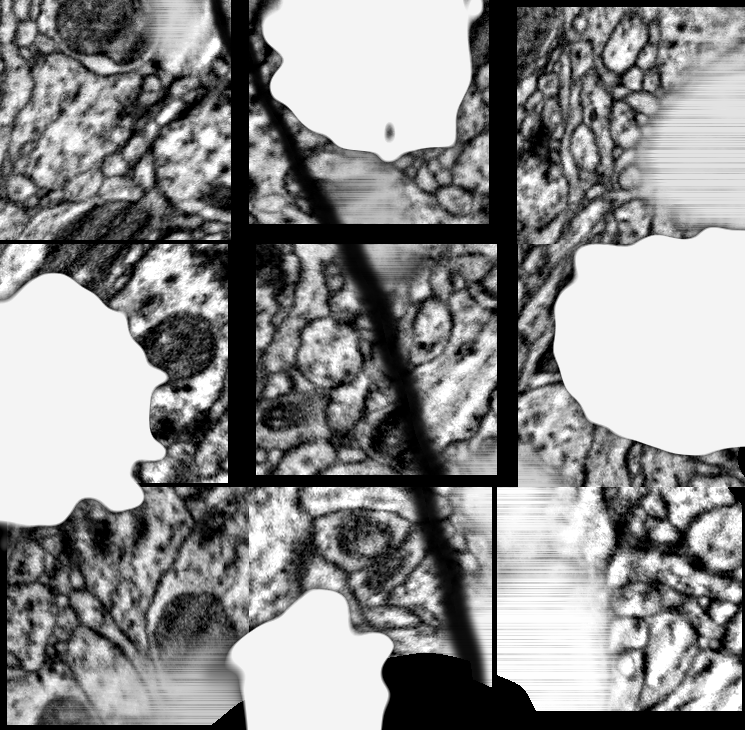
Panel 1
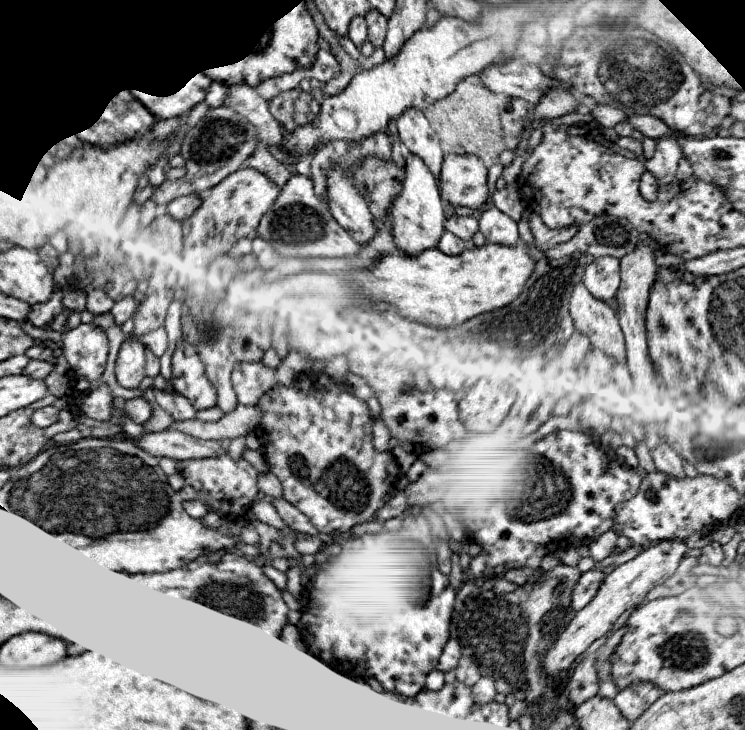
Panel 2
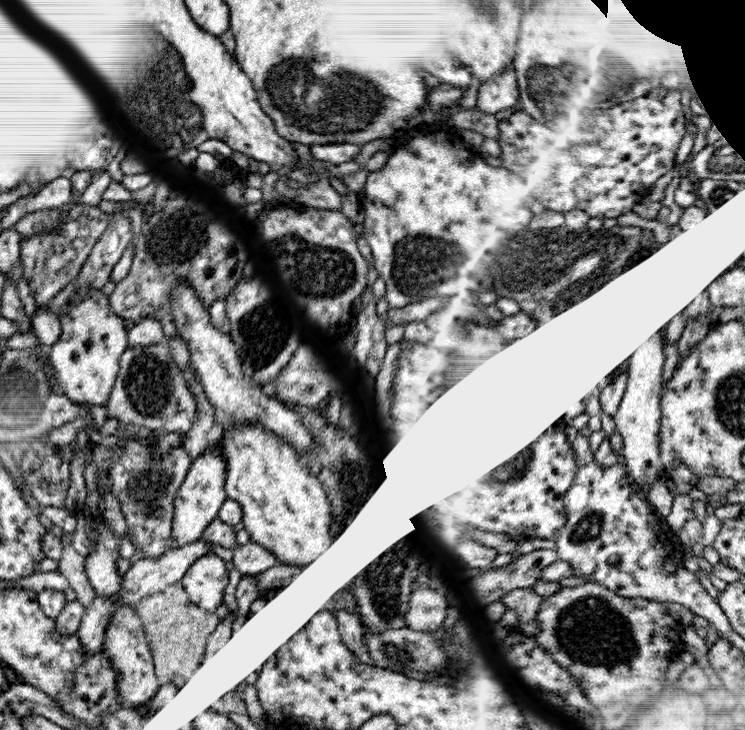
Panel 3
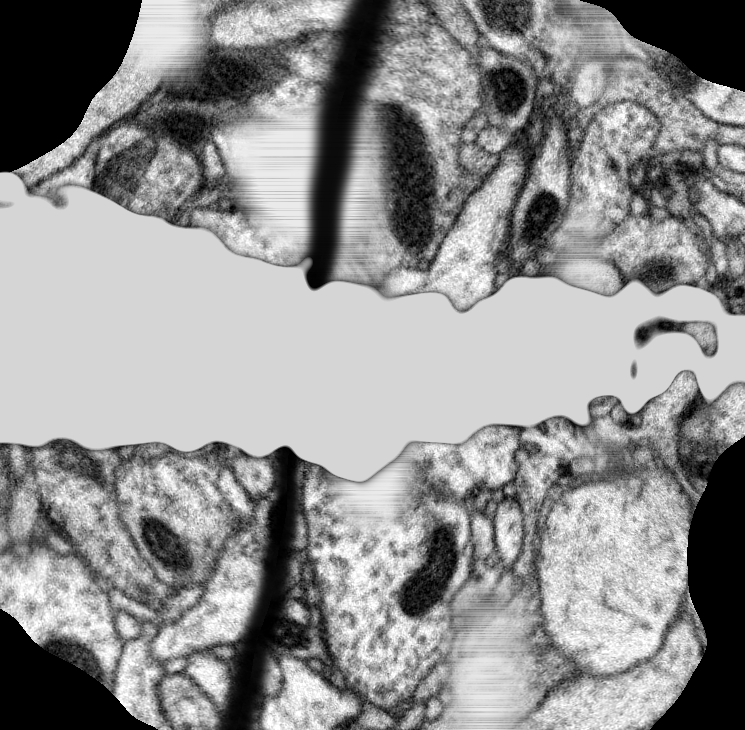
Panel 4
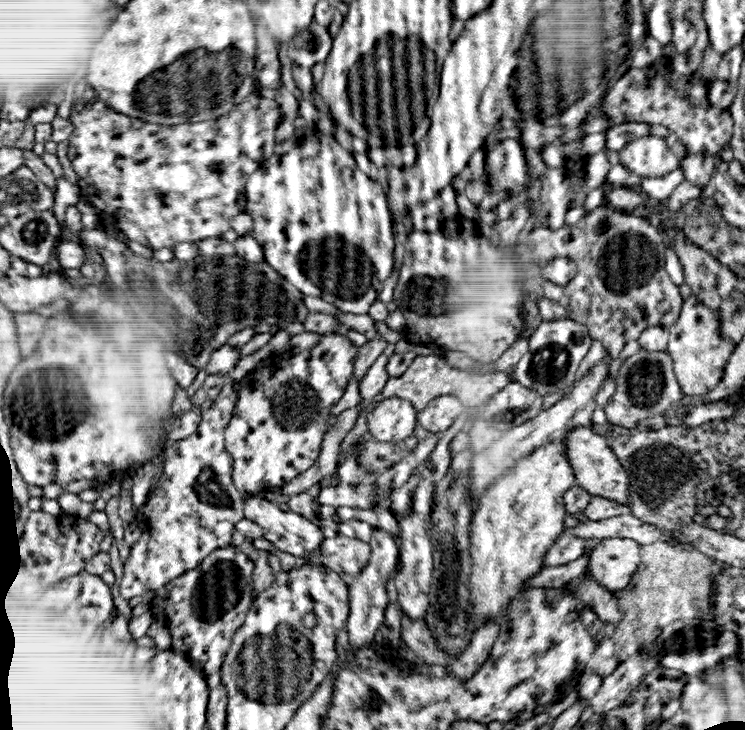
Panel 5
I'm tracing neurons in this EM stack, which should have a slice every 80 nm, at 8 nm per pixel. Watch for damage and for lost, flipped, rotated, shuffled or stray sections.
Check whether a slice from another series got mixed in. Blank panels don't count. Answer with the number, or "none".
4

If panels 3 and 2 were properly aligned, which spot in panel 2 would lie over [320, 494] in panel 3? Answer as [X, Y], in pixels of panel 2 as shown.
[506, 303]

